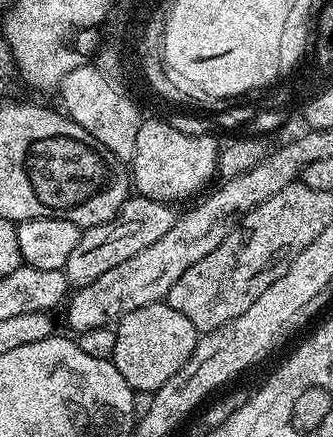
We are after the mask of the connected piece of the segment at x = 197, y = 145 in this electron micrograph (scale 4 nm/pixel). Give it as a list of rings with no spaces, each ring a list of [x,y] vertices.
[[[139,123],[136,134],[136,154],[132,161],[132,184],[137,195],[147,196],[153,200],[186,200],[189,196],[197,197],[202,187],[218,172],[218,154],[220,148],[211,143],[211,140],[188,140],[176,132],[162,127],[161,124]]]

